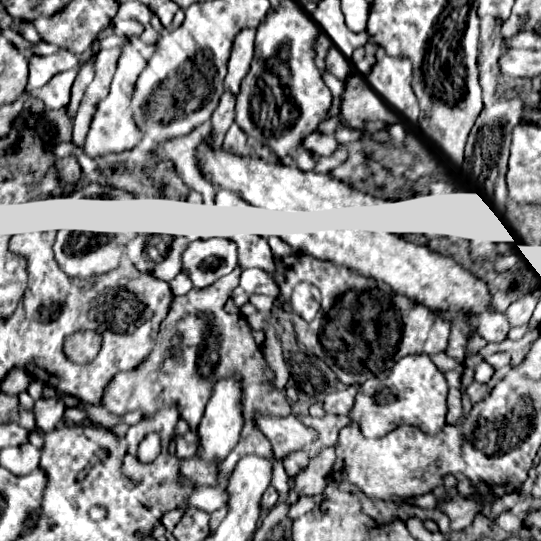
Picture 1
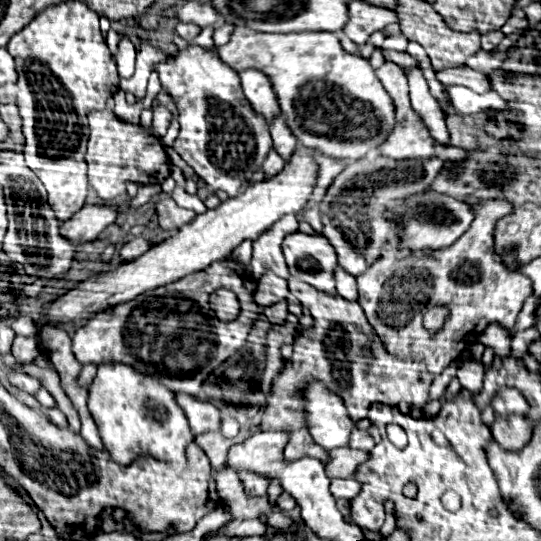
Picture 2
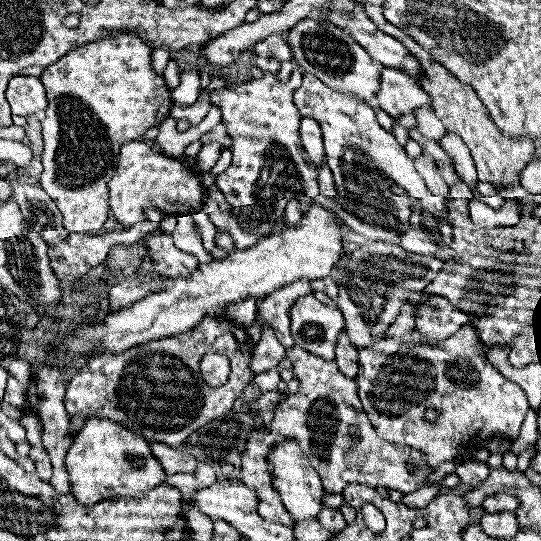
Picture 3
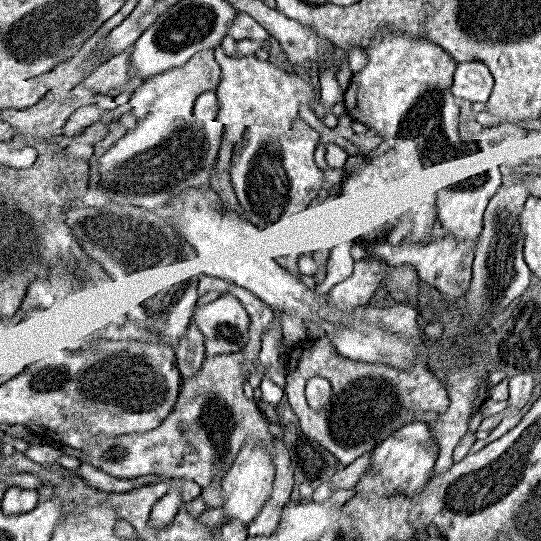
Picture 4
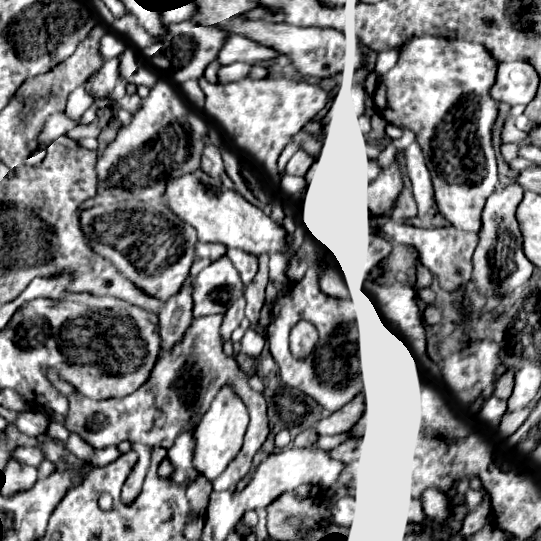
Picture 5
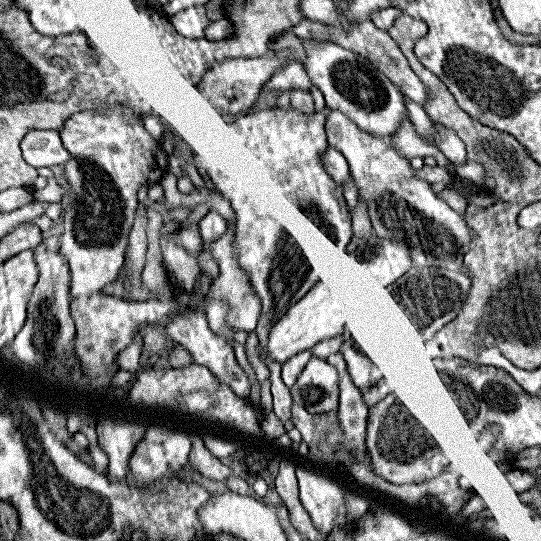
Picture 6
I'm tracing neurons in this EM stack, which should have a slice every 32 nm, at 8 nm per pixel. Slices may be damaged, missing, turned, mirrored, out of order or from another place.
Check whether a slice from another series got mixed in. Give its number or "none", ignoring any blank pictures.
none

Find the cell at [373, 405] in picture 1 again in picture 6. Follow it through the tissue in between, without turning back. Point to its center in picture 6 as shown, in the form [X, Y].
[165, 448]

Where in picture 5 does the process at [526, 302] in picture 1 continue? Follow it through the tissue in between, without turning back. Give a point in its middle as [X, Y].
[529, 381]

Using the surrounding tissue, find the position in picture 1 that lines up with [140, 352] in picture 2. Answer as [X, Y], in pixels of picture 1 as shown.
[387, 349]

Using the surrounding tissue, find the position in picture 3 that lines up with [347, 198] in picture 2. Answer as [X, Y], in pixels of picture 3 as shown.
[366, 277]

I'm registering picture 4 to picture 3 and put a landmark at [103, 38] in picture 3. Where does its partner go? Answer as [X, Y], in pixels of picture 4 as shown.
[403, 30]

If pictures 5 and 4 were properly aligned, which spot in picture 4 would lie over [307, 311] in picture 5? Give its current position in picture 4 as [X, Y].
[325, 370]

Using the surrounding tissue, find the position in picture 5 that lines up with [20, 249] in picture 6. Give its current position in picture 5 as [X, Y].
[536, 190]

